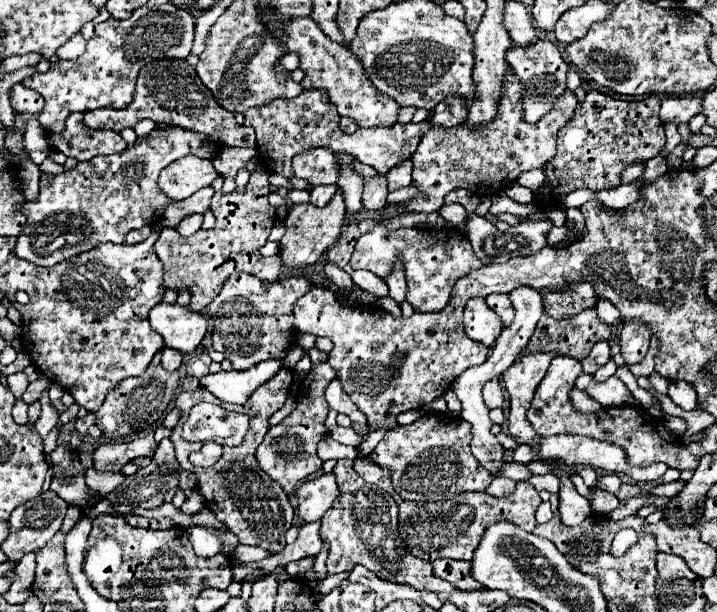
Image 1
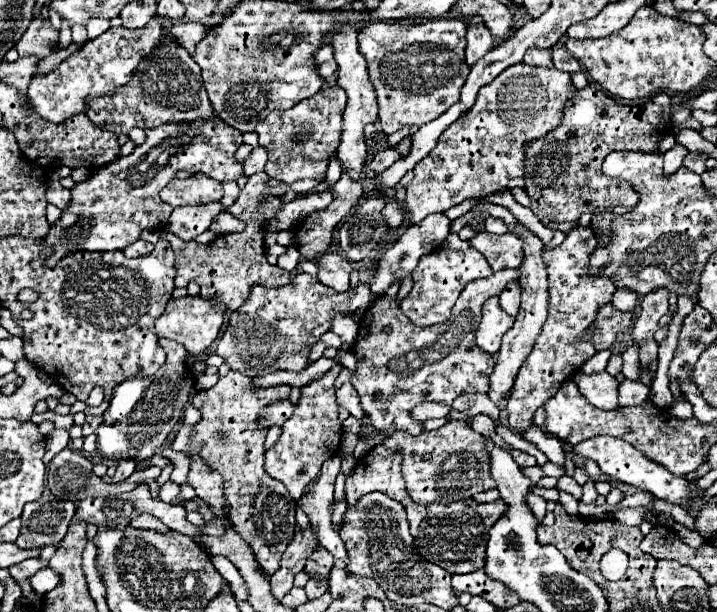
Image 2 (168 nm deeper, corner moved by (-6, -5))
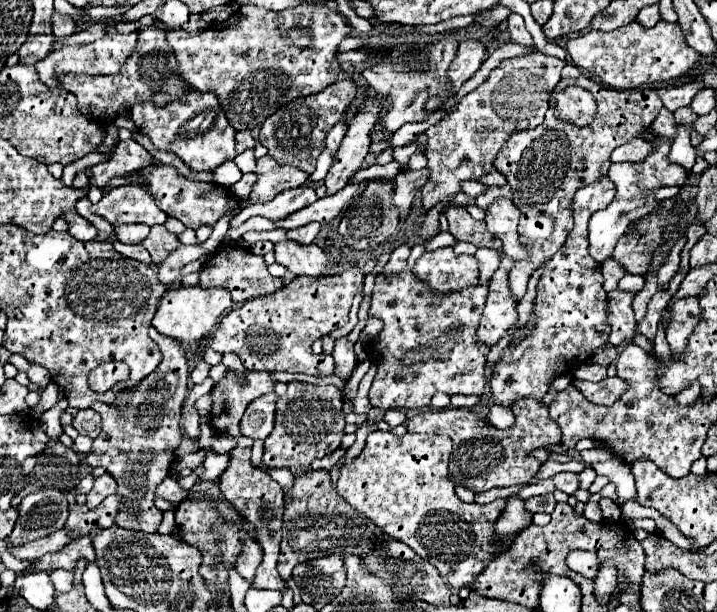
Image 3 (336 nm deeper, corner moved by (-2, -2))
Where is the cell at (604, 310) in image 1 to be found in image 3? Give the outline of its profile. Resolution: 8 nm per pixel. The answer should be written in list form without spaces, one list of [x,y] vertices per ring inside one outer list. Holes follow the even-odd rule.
[[[627,274],[619,280],[619,288],[623,292],[631,292],[631,294],[637,294],[645,284],[645,276],[633,276],[633,274]]]

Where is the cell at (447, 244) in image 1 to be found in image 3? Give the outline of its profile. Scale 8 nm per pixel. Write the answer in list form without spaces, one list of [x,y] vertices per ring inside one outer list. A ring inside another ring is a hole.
[[[451,246],[425,252],[417,260],[413,274],[419,282],[429,286],[433,294],[439,296],[479,284],[477,260],[469,254],[457,256]]]

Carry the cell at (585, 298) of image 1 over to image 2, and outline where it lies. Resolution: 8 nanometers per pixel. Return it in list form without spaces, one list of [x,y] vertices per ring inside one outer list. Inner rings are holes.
[[[575,227],[559,247],[543,251],[543,261],[549,273],[549,317],[539,333],[531,355],[521,365],[513,389],[507,397],[507,419],[511,431],[515,433],[521,433],[531,427],[533,413],[537,411],[537,407],[551,399],[559,391],[563,381],[575,375],[581,365],[597,353],[595,345],[591,343],[591,337],[585,333],[593,333],[593,323],[599,307],[611,301],[617,287],[611,279],[589,273],[587,265],[593,251],[595,235],[587,227]]]

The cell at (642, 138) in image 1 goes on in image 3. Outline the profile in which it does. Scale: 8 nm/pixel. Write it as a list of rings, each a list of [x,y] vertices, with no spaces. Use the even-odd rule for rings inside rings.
[[[577,78],[577,80],[561,80],[557,84],[557,88],[553,90],[553,94],[559,94],[563,88],[567,86],[581,86],[585,90],[591,90],[595,94],[597,100],[597,118],[589,124],[589,126],[573,126],[571,122],[559,120],[555,116],[555,96],[551,100],[551,106],[547,110],[547,116],[543,120],[543,124],[539,124],[533,130],[523,130],[523,132],[515,132],[511,134],[511,138],[505,142],[505,146],[499,150],[497,158],[495,158],[495,168],[507,178],[507,184],[513,188],[513,204],[521,210],[521,222],[519,222],[519,234],[523,234],[523,242],[531,246],[531,260],[529,262],[515,262],[511,272],[509,272],[509,288],[513,298],[519,302],[525,292],[527,292],[527,282],[533,274],[533,270],[549,260],[559,246],[565,242],[567,234],[573,230],[573,210],[571,210],[571,200],[575,196],[575,192],[583,186],[589,186],[593,182],[599,182],[607,176],[609,170],[609,156],[611,152],[641,136],[643,132],[647,132],[653,124],[653,120],[657,118],[659,110],[663,108],[663,102],[657,94],[657,90],[653,88],[639,88],[639,90],[631,90],[631,92],[619,92],[619,90],[607,90],[601,86],[593,86],[593,82],[589,82],[587,78]]]

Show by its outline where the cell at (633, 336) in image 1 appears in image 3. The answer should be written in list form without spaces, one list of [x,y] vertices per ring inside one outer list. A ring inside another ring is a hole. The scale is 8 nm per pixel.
[[[681,234],[681,238],[675,242],[675,245],[671,249],[671,260],[667,260],[663,266],[659,266],[659,270],[657,270],[657,286],[659,286],[659,290],[661,290],[663,284],[667,284],[667,282],[673,278],[673,274],[677,272],[680,253],[683,249],[683,244],[685,244],[685,240],[687,240],[686,234]]]

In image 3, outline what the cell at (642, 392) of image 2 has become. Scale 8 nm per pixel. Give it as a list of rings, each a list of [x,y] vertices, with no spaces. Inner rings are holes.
[[[607,376],[605,380],[601,380],[597,384],[583,380],[583,386],[579,386],[579,390],[591,402],[603,404],[603,406],[611,406],[611,404],[615,404],[621,398],[623,390],[627,390],[627,382],[623,378],[619,378],[619,376],[613,376],[613,378]]]

